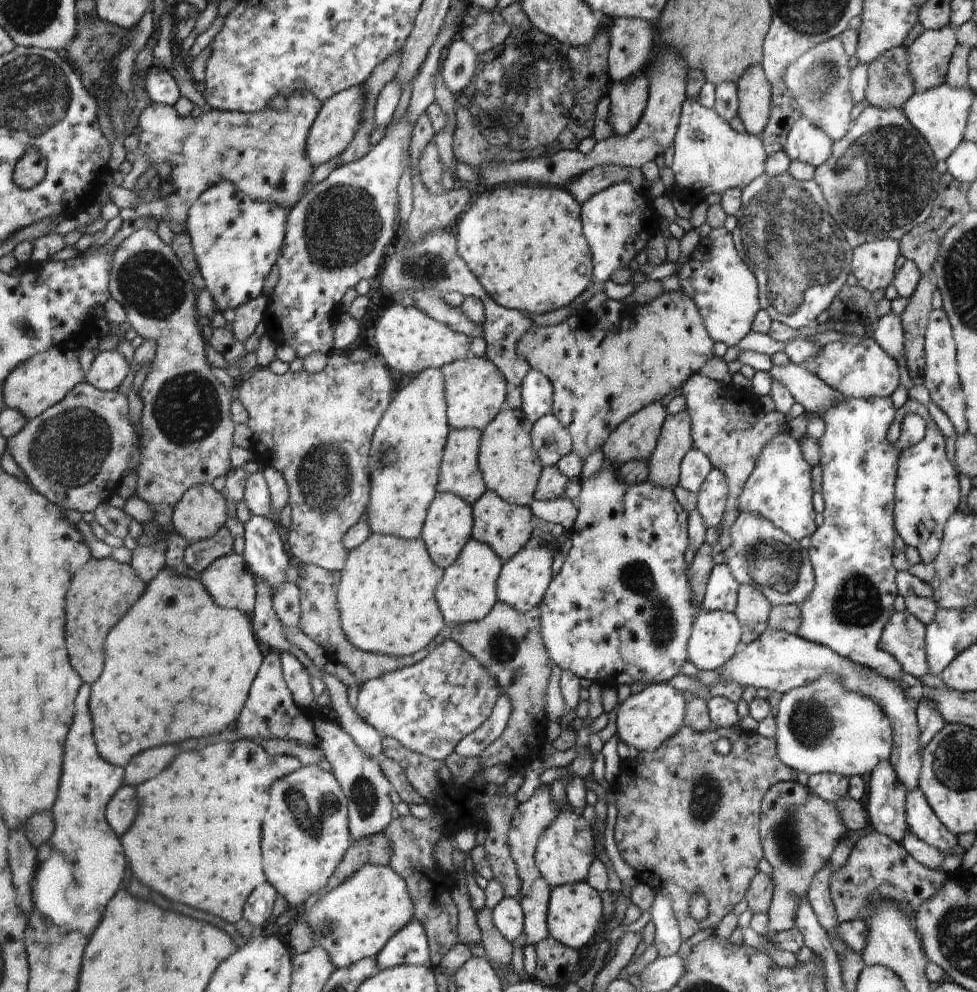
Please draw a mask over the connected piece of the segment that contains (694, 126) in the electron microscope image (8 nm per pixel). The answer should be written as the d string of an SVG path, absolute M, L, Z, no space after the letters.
M688 98L682 104L680 120L678 123L678 128L676 128L676 148L674 148L674 157L673 157L673 164L671 166L672 171L674 173L674 188L673 191L669 194L674 195L674 192L678 193L685 193L688 194L690 197L690 202L697 204L702 201L702 198L706 198L708 194L723 194L728 188L739 188L742 190L746 188L748 184L752 182L757 176L763 174L765 166L766 166L766 159L767 159L767 151L764 148L763 140L760 140L758 135L752 135L748 133L746 130L744 132L736 132L727 121L723 119L713 108L704 108L703 104L700 104L700 101L697 98Z

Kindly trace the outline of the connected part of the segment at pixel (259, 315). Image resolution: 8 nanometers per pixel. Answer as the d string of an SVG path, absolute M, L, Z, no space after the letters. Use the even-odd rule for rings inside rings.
M260 295L254 300L249 300L235 308L235 319L230 326L234 332L234 338L245 344L252 333L259 330L259 325L264 321L264 314L268 306L267 295Z

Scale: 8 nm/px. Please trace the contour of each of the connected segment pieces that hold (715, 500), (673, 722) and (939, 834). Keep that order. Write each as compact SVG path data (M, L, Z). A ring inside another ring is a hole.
M714 468L697 493L697 509L707 528L718 528L727 512L728 481L722 470Z
M654 683L647 685L638 694L631 694L618 706L616 726L617 736L628 746L639 752L654 753L668 736L674 736L684 726L684 696L674 690L670 683Z
M920 787L906 796L908 831L928 846L951 854L958 847L957 836L952 834L928 806Z

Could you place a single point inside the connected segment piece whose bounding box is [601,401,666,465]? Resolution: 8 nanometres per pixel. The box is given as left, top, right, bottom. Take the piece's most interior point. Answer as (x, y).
(635, 439)

